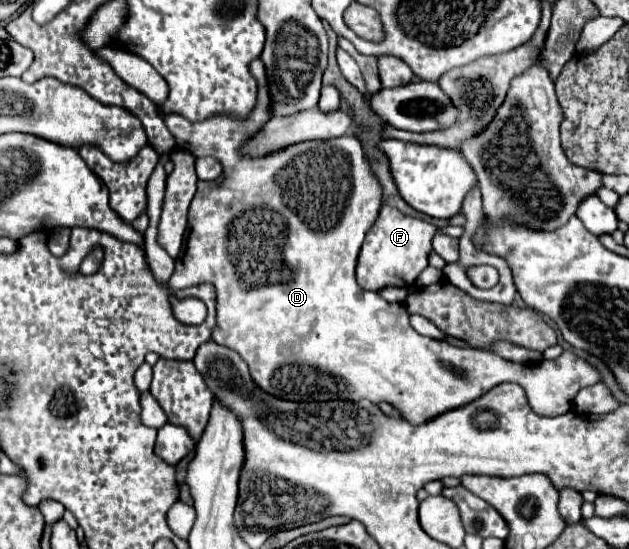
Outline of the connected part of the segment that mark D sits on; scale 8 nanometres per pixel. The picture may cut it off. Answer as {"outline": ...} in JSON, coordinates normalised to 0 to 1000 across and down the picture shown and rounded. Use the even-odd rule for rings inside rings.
{"outline":[[[407,106],[401,113],[401,135],[410,146],[410,193],[404,197],[404,208],[397,208],[397,215],[391,215],[391,222],[372,222],[369,215],[359,215],[359,222],[264,222],[270,244],[280,255],[280,266],[286,273],[299,273],[302,281],[308,281],[312,288],[321,284],[340,284],[350,291],[353,299],[353,317],[347,321],[347,328],[320,330],[313,333],[313,346],[302,372],[302,386],[299,386],[299,408],[302,415],[294,419],[289,454],[278,474],[278,490],[267,512],[269,525],[273,528],[286,528],[286,525],[299,525],[318,514],[334,514],[343,525],[343,616],[337,616],[340,623],[353,627],[353,630],[366,630],[369,638],[378,638],[378,645],[385,645],[385,652],[394,659],[397,667],[397,681],[404,689],[404,696],[410,696],[410,703],[417,703],[417,710],[423,710],[426,718],[436,718],[442,725],[455,725],[455,729],[471,729],[471,732],[486,732],[486,729],[588,729],[591,736],[604,736],[604,732],[617,732],[623,736],[636,758],[658,772],[668,776],[674,769],[684,769],[690,761],[696,761],[700,754],[731,743],[738,736],[747,736],[754,729],[760,729],[763,721],[769,721],[776,710],[782,710],[792,699],[801,696],[820,696],[833,707],[836,721],[839,721],[839,736],[843,743],[859,754],[859,758],[890,758],[906,750],[909,732],[919,718],[922,707],[941,703],[957,696],[957,681],[928,652],[919,652],[913,641],[900,638],[893,641],[890,652],[884,656],[859,656],[855,663],[817,663],[808,659],[801,652],[795,652],[792,645],[782,645],[776,638],[760,638],[760,634],[747,634],[747,630],[719,630],[706,619],[687,619],[677,616],[665,605],[655,601],[652,587],[649,587],[649,568],[639,554],[633,550],[614,550],[601,532],[585,532],[576,528],[566,517],[566,503],[563,503],[563,488],[566,488],[566,470],[572,459],[572,448],[579,441],[582,423],[588,419],[588,412],[598,404],[604,375],[607,375],[607,339],[601,332],[601,324],[595,321],[576,262],[566,248],[541,248],[541,251],[525,251],[525,255],[493,255],[493,259],[474,259],[464,266],[455,266],[448,273],[429,277],[423,284],[391,284],[385,281],[385,266],[401,251],[404,237],[413,237],[429,215],[429,164],[426,164],[426,142],[423,142],[423,124],[420,113],[413,106]],[[432,477],[436,485],[442,477],[448,477],[464,503],[432,503]]]}

